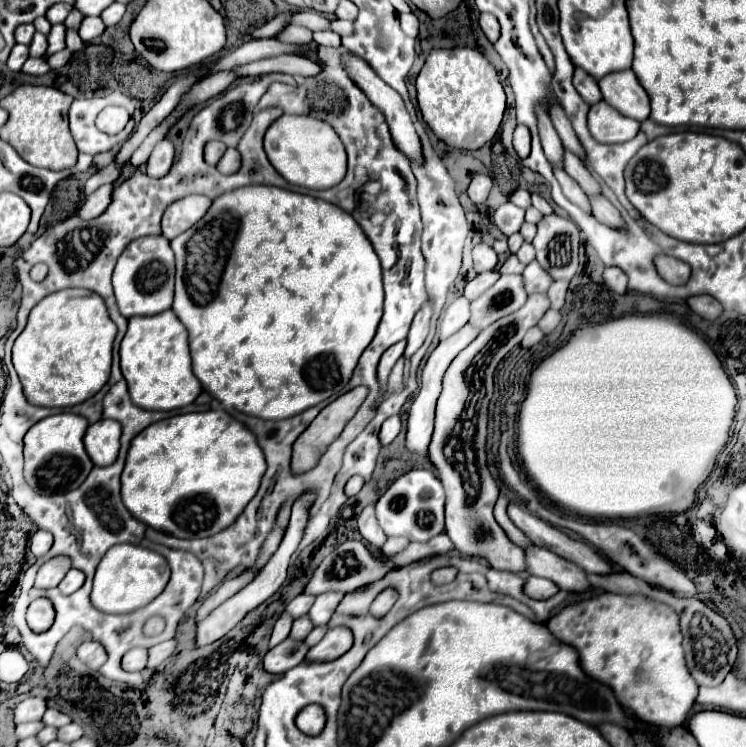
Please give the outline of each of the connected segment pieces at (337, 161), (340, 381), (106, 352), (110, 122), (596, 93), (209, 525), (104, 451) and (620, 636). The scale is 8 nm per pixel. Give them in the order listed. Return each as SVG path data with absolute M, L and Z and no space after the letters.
M282 114L268 128L268 132L264 136L264 150L268 152L268 160L276 168L276 172L280 172L280 176L284 176L284 180L288 180L290 184L296 184L296 186L304 186L310 190L328 190L334 184L338 184L340 180L344 180L344 176L346 176L346 152L344 152L344 146L340 142L338 134L334 132L334 128L330 124L310 118L310 116Z
M244 186L234 192L226 192L218 196L210 206L208 214L190 230L176 236L170 242L170 246L176 254L176 296L174 296L172 310L190 332L194 376L202 382L204 392L208 392L212 398L222 402L224 408L234 408L238 412L244 412L248 416L262 418L262 420L284 420L320 404L332 394L338 394L348 384L360 354L376 334L376 326L382 318L382 300L384 300L380 260L370 240L366 238L366 234L348 212L320 198L288 192L282 188Z
M84 288L58 290L40 300L30 316L22 334L12 346L12 364L24 386L24 396L34 406L68 408L92 398L110 378L112 366L112 344L116 338L116 324L110 320L104 300Z
M108 106L104 108L98 118L96 118L96 126L106 132L106 134L118 134L120 130L124 130L124 126L128 124L130 114L126 108L122 106Z
M576 68L576 72L574 72L574 88L588 104L596 104L602 100L602 92L598 88L598 82L592 76L588 76L582 68Z
M224 410L180 414L140 432L120 476L122 502L142 524L176 538L206 538L230 526L256 494L266 462L254 434Z
M98 420L88 426L84 434L84 446L94 466L108 466L116 460L120 448L122 428L116 420Z
M602 592L588 600L580 600L576 604L564 606L558 614L550 616L546 622L546 628L562 642L574 646L580 654L580 666L582 670L602 682L608 684L618 702L626 708L632 708L632 712L646 720L648 724L658 726L680 726L686 722L692 704L698 696L698 684L692 680L686 658L682 650L682 632L680 632L680 618L676 616L674 608L658 602L654 598L648 598L644 594L614 594L614 592Z

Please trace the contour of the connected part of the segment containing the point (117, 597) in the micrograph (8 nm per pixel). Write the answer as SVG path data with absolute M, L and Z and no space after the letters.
M116 544L104 554L104 560L98 564L90 600L98 610L106 614L128 614L152 602L166 588L168 578L168 562L158 552L134 544Z

